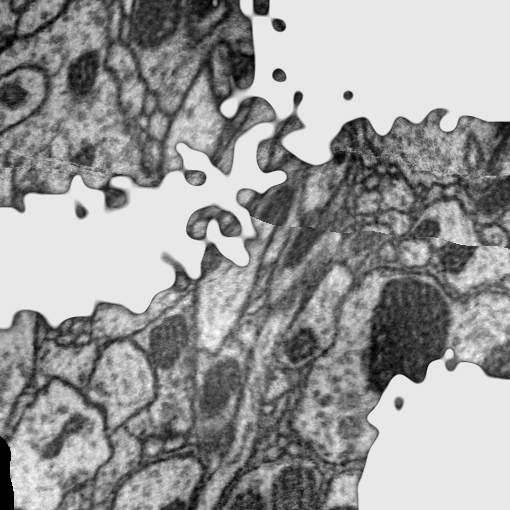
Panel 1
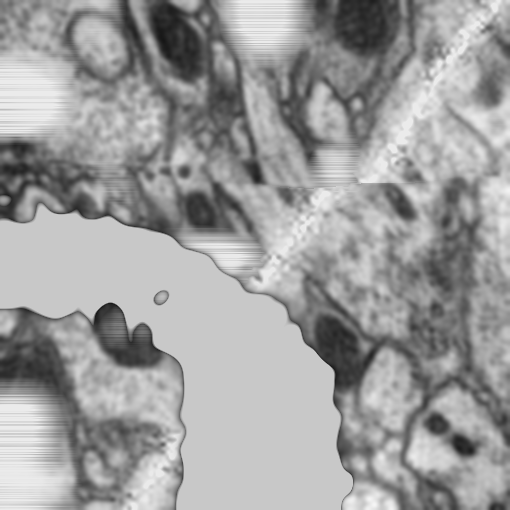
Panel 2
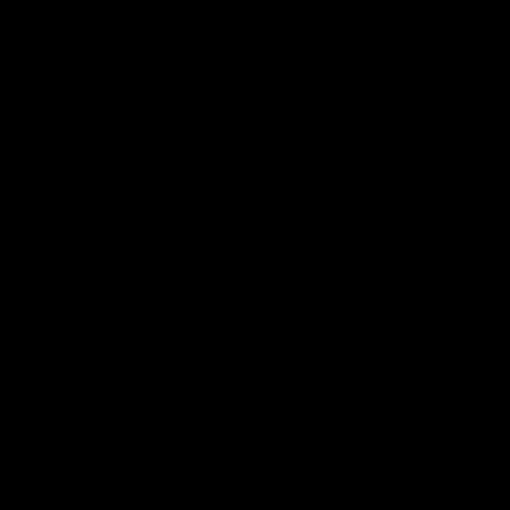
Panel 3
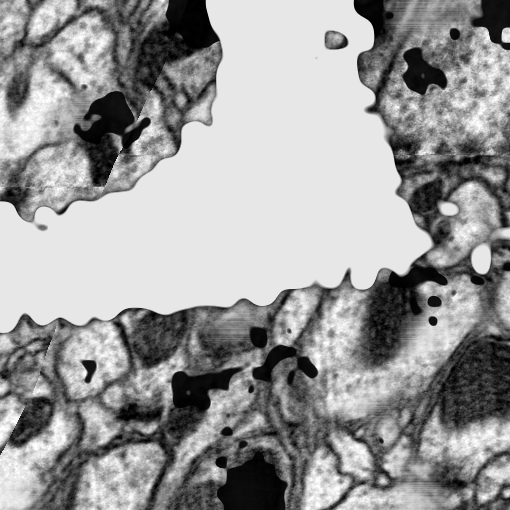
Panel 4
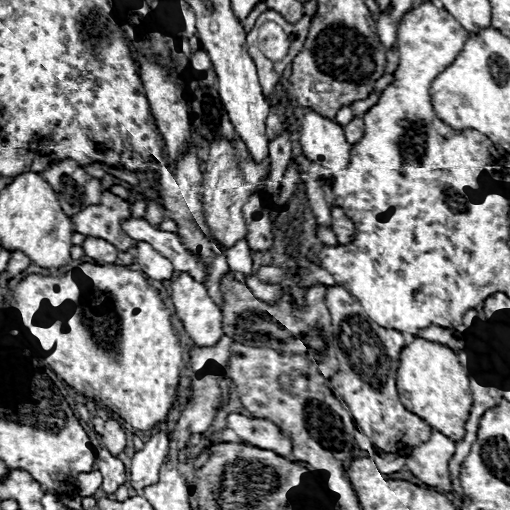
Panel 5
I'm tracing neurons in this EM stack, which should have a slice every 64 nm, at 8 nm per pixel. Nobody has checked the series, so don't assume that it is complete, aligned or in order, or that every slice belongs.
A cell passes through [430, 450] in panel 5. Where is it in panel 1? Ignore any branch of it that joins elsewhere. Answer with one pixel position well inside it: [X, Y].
[128, 455]

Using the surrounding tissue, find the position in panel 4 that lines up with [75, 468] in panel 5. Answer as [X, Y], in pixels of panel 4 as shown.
[439, 454]

